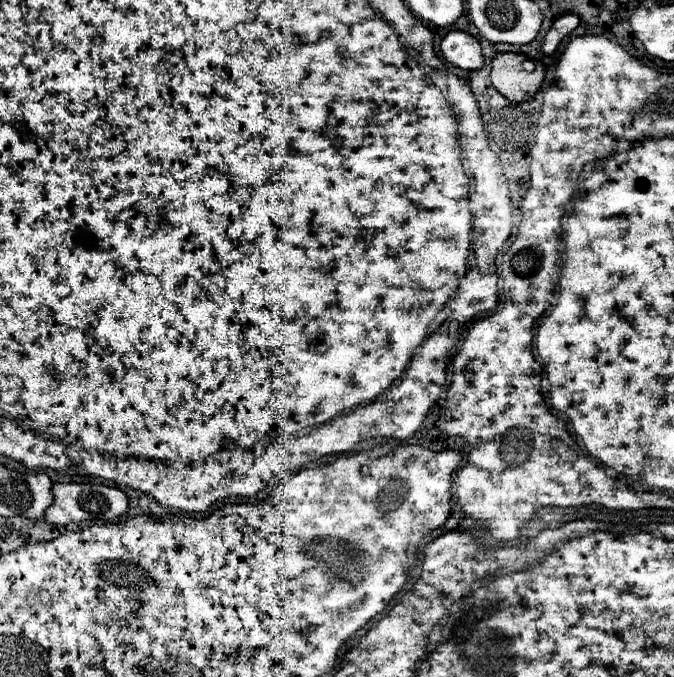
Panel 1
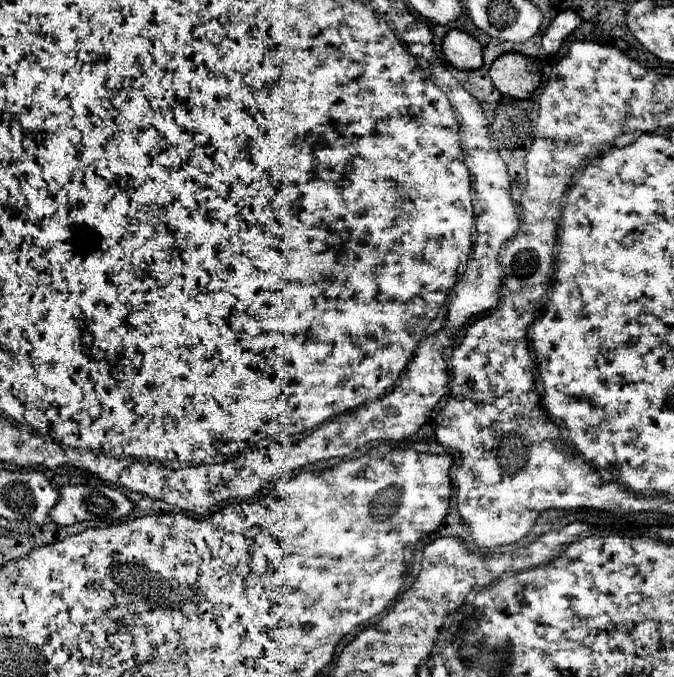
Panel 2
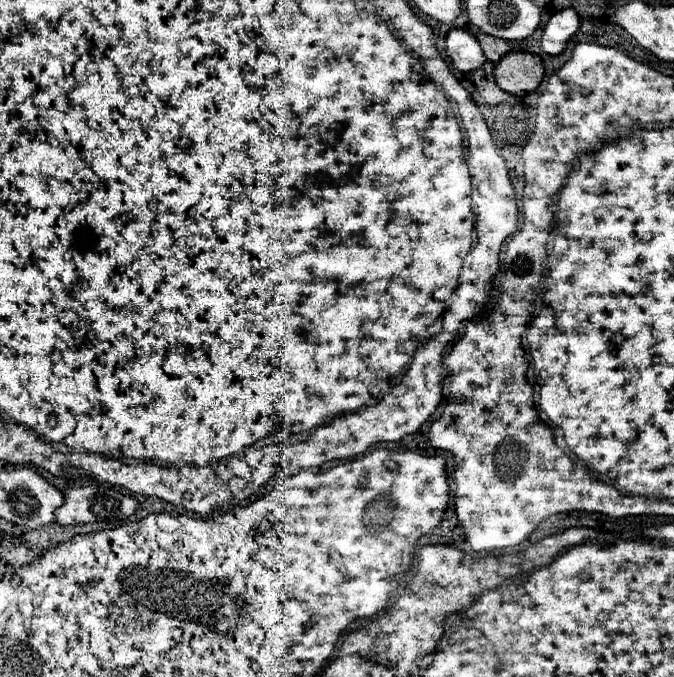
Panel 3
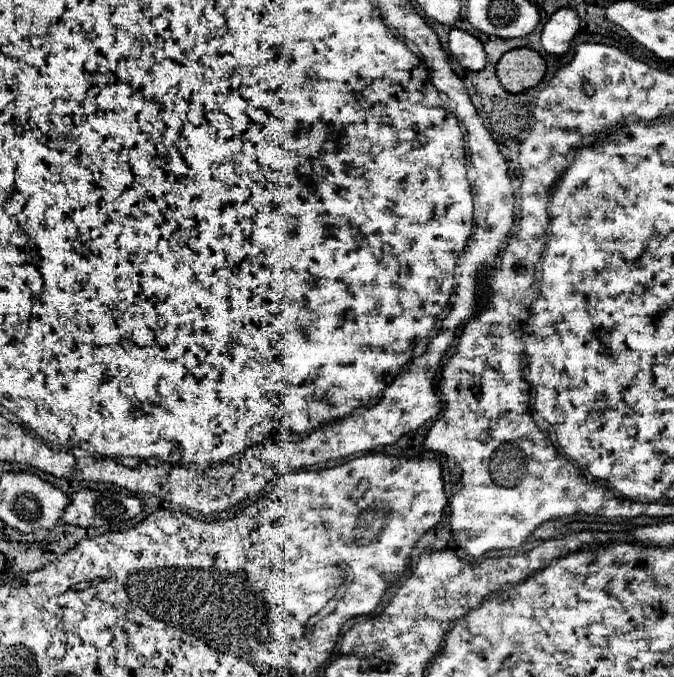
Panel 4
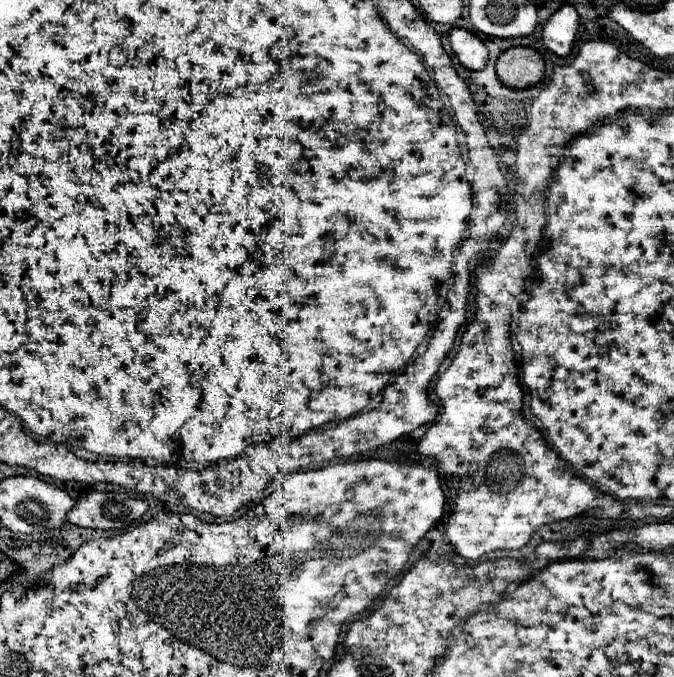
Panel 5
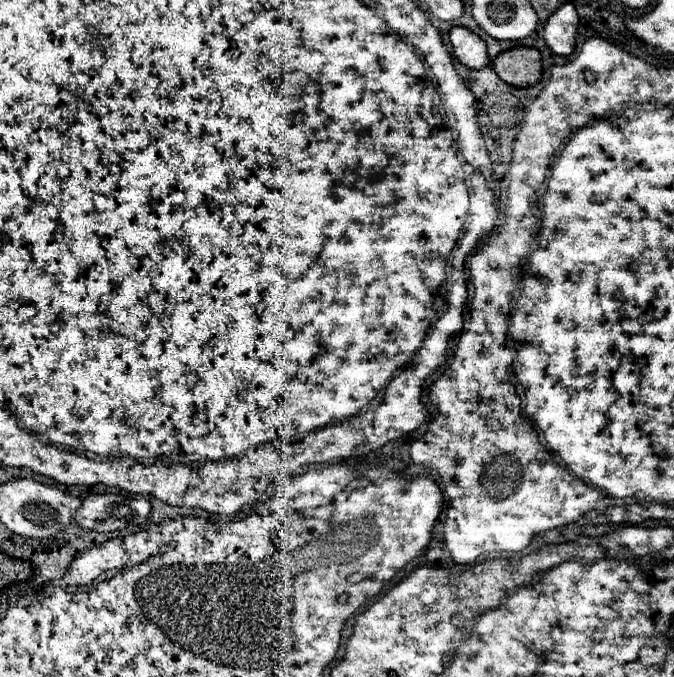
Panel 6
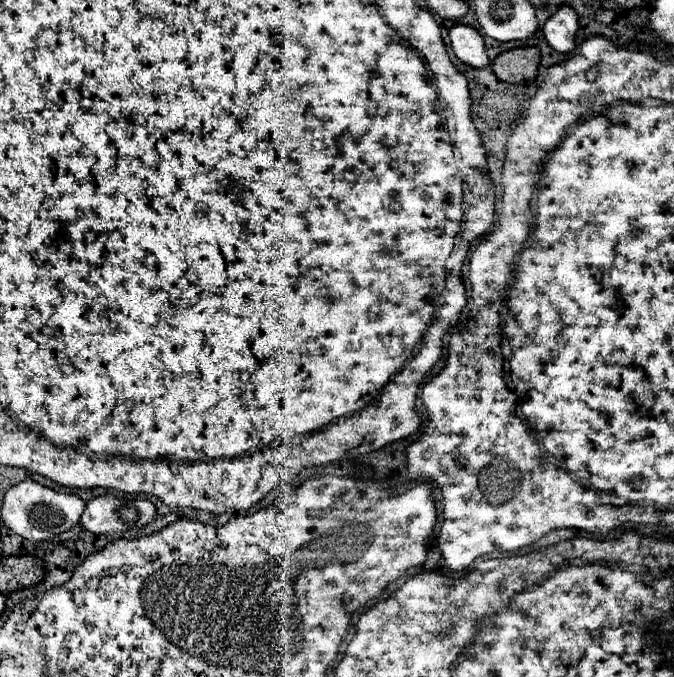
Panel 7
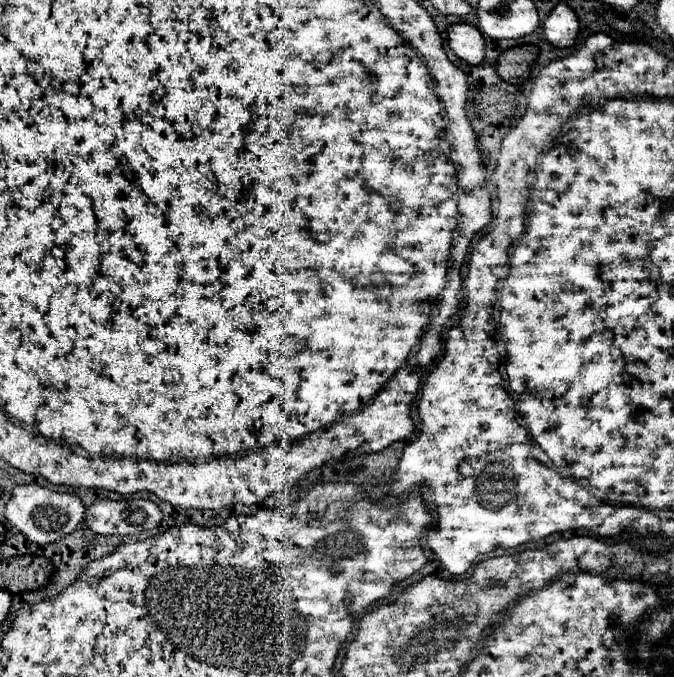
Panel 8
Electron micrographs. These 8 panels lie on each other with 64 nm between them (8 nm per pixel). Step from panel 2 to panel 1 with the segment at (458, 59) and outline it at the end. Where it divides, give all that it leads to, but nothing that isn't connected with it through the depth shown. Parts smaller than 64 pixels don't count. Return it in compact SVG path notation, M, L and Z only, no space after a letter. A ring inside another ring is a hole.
M460 30L448 32L440 44L440 50L442 50L442 56L458 68L478 70L484 66L482 46L468 32L460 32Z

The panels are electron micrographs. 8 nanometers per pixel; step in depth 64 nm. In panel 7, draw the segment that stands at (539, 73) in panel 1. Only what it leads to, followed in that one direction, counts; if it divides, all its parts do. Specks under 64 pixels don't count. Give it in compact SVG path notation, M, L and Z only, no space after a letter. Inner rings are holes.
M514 48L494 58L494 74L508 84L532 84L538 76L540 50L538 48Z

